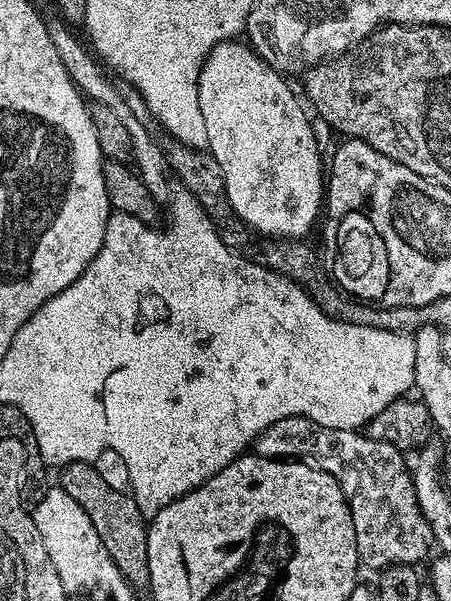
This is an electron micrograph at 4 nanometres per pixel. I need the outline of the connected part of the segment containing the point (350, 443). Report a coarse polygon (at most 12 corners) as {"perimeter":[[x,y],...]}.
{"perimeter":[[287,417],[258,457],[334,475],[360,564],[433,548],[405,454],[355,429]]}

